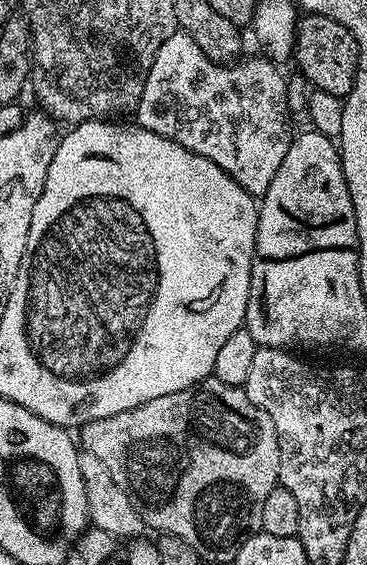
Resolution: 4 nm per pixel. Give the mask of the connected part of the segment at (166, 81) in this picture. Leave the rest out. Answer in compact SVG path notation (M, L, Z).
M177 28L170 38L162 42L155 54L154 64L143 86L142 98L134 109L134 118L139 127L160 137L168 137L184 149L208 158L252 196L262 198L269 189L270 182L274 180L278 167L286 158L286 151L291 144L288 90L275 63L260 56L243 60L216 64L198 49L190 34Z

